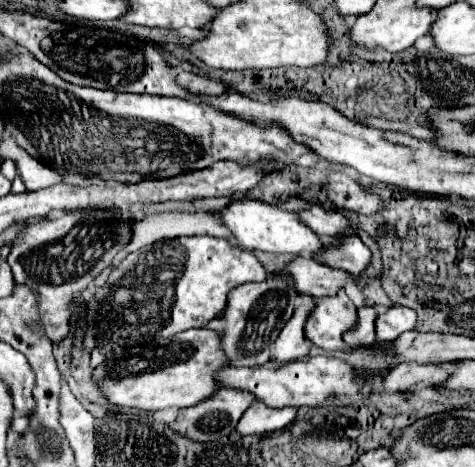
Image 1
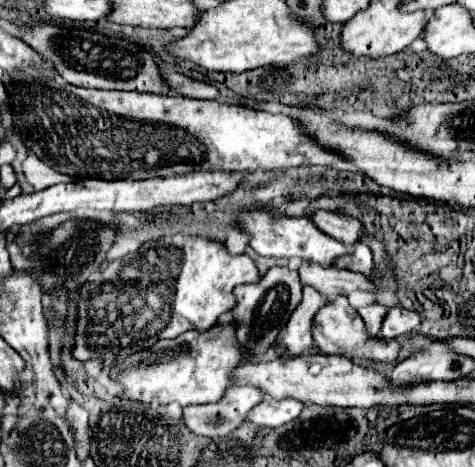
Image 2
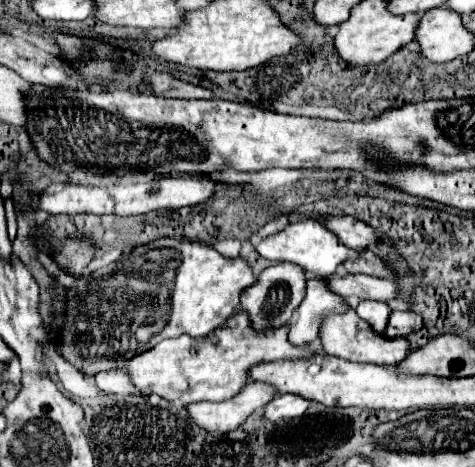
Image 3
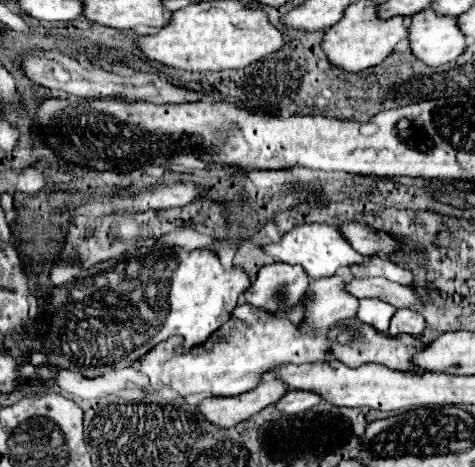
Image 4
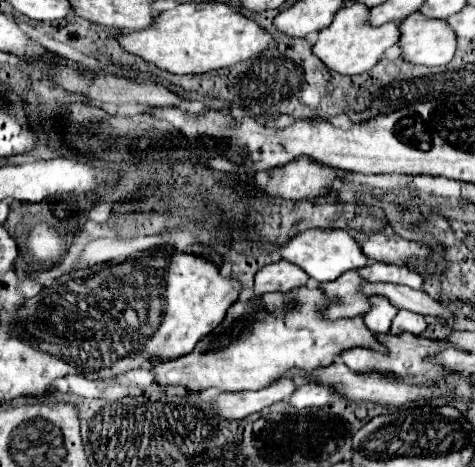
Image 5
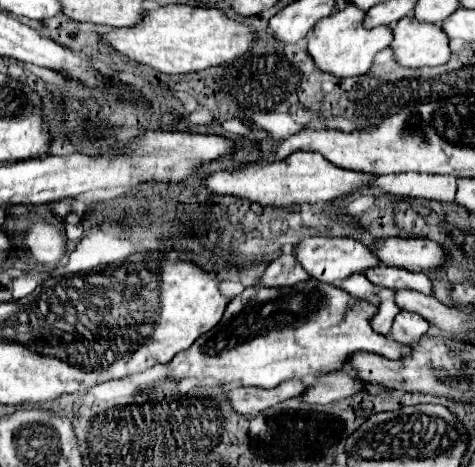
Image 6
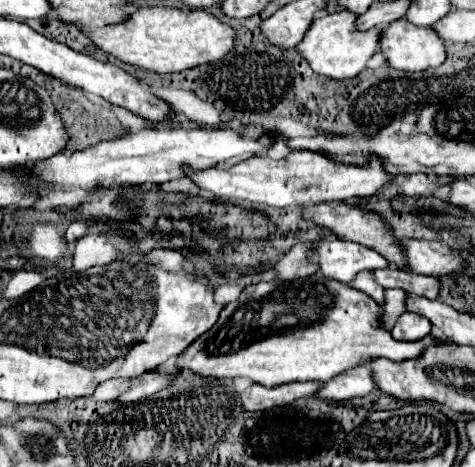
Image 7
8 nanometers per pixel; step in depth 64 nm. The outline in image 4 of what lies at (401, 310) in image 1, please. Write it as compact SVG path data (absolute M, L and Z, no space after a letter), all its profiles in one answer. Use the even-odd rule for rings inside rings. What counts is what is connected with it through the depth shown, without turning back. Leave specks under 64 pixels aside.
M402 308L402 310L396 310L396 314L392 316L388 334L390 336L398 336L398 334L412 334L412 336L416 336L422 330L424 330L424 318L418 312L414 312L414 310Z

